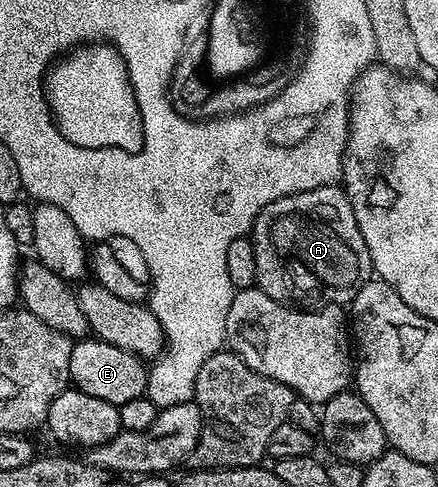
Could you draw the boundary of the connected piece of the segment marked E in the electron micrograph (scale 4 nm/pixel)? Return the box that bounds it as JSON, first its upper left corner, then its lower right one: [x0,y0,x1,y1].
[69,337,148,408]

